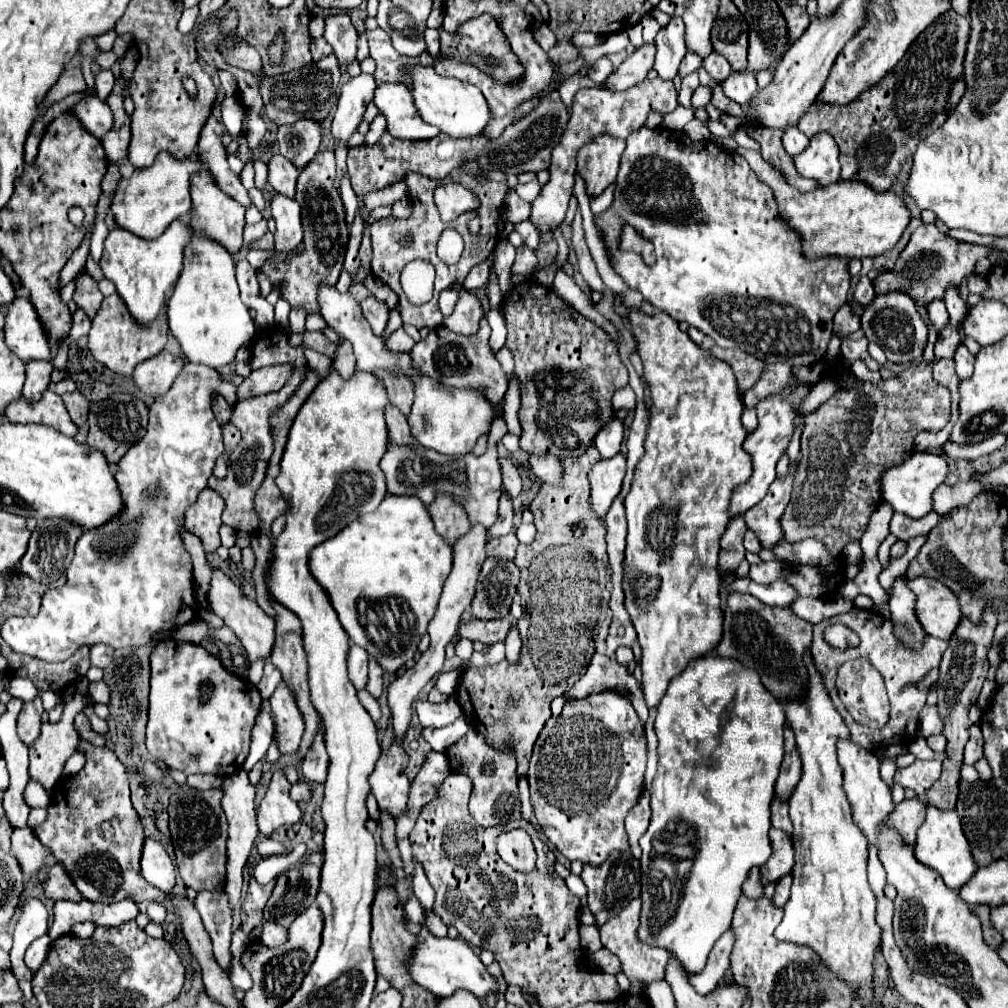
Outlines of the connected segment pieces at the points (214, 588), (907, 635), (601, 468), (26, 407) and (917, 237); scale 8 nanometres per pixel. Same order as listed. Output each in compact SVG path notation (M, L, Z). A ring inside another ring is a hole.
M214 570L212 574L212 582L210 582L210 590L208 590L208 600L214 608L214 612L224 620L224 624L228 628L232 628L236 632L236 636L240 638L240 642L244 644L246 650L246 666L250 666L256 660L268 660L270 652L272 652L272 644L276 638L276 622L274 618L270 618L258 604L256 600L248 600L236 582L232 582L224 572Z
M906 576L894 582L894 592L890 596L890 612L894 632L898 632L898 640L910 644L910 648L914 648L914 644L922 644L926 634L922 632L922 626L914 616L914 594L906 588Z
M616 454L608 460L598 460L590 468L590 472L588 472L588 480L592 486L590 508L596 512L598 518L606 518L606 512L608 512L614 496L618 496L618 492L620 492L624 472L626 472L624 454Z
M46 390L38 402L28 402L24 398L18 398L10 402L4 410L4 416L10 422L20 422L20 424L46 424L52 426L54 430L62 432L64 436L76 436L78 428L70 420L66 406L62 404L62 398L54 394L52 390Z
M922 224L912 234L908 246L902 250L896 266L890 272L886 272L886 274L876 276L874 290L876 290L876 294L902 290L902 292L910 294L916 300L918 306L924 308L936 298L942 300L946 284L954 282L958 286L968 274L972 274L976 260L986 258L988 254L990 254L988 246L958 242L958 240L942 234L934 224L928 224L928 226Z

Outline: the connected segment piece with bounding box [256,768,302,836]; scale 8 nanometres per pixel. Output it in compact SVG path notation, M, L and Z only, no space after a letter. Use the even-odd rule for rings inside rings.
M280 768L274 770L266 796L262 798L262 802L258 804L258 810L256 810L256 824L258 824L260 834L270 836L278 828L294 826L300 820L302 812L300 812L298 804L294 804L294 800L290 800L288 790L290 790L290 782L286 780L284 772Z

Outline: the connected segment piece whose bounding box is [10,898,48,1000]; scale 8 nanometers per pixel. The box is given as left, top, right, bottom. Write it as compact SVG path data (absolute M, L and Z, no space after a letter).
M36 898L26 900L26 904L22 904L20 920L14 930L14 946L10 952L12 970L26 1000L32 1000L32 988L30 988L32 972L24 964L24 952L36 938L44 936L46 932L48 932L48 912L44 904Z

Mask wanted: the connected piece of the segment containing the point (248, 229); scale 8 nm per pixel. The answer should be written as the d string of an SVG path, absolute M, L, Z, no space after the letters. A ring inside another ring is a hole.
M266 220L258 224L246 224L243 231L243 246L247 247L250 243L256 242L258 238L262 238L264 232L266 232Z

